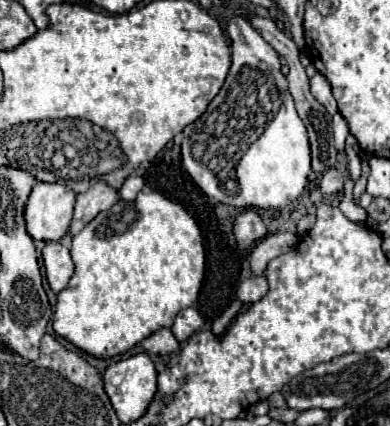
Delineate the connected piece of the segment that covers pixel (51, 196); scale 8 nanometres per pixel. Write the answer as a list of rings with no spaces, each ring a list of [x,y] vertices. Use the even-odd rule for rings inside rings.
[[[34,184],[24,206],[26,232],[32,240],[60,242],[70,226],[74,200],[76,194],[62,184]]]

